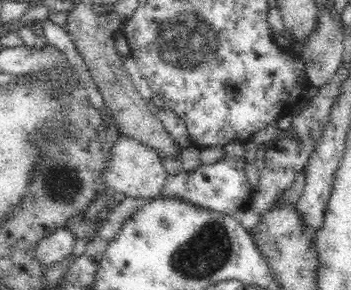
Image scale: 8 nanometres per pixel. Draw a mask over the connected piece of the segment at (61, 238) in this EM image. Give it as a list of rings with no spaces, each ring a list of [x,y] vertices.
[[[65,228],[53,231],[33,247],[33,258],[42,267],[50,267],[70,255],[75,240]]]

